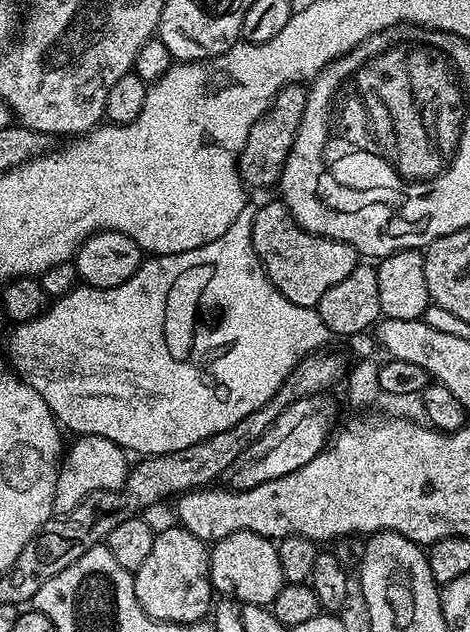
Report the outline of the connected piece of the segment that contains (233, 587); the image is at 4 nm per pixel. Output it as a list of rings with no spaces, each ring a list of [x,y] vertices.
[[[237,529],[232,535],[213,542],[209,550],[210,584],[215,594],[222,593],[218,595],[253,605],[273,606],[284,582],[280,571],[278,546],[271,538]]]

